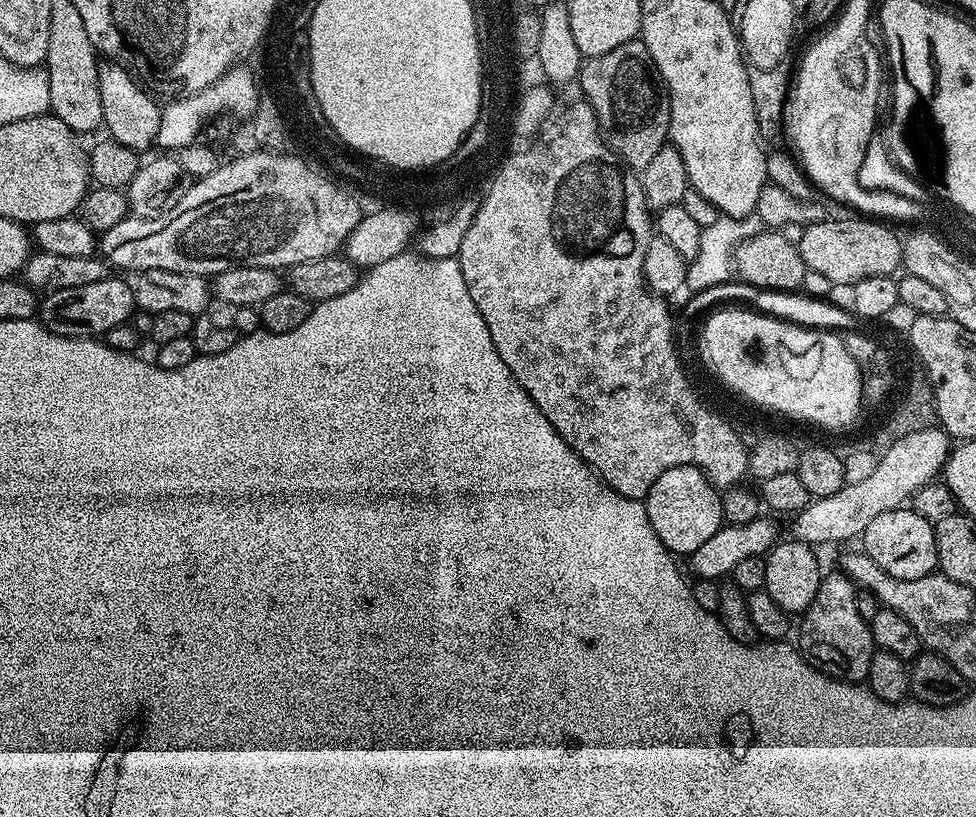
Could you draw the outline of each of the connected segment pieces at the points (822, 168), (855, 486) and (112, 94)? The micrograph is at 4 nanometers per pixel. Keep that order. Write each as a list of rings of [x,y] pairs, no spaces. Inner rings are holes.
[[[834,22],[828,30],[809,46],[804,61],[801,64],[799,61],[794,87],[784,101],[782,128],[784,124],[784,132],[792,143],[791,151],[809,180],[830,199],[849,204],[868,218],[892,222],[897,216],[900,220],[912,220],[918,210],[916,202],[894,193],[867,189],[858,180],[859,168],[873,143],[872,131],[877,130],[878,120],[868,120],[868,116],[860,116],[856,124],[848,120],[848,92],[844,92],[844,88],[836,84],[836,76],[832,76],[832,72],[836,72],[836,60],[840,60],[840,72],[844,72],[846,22]],[[836,88],[840,88],[840,92],[836,92]],[[836,96],[844,100],[844,116],[840,116],[840,100],[836,100]],[[832,100],[836,100],[836,104],[832,104]]]
[[[933,426],[926,430],[918,430],[914,434],[895,437],[891,443],[892,445],[885,450],[884,456],[882,452],[877,459],[873,473],[863,482],[845,484],[838,494],[813,499],[807,507],[795,513],[793,520],[796,521],[792,524],[791,539],[800,540],[803,544],[819,546],[819,544],[828,544],[831,540],[852,540],[855,536],[856,539],[863,537],[866,526],[870,526],[870,521],[878,518],[878,514],[907,505],[914,493],[922,490],[922,486],[933,483],[943,473],[950,451],[950,437],[943,428]]]
[[[104,62],[99,67],[98,90],[102,94],[103,127],[108,128],[107,135],[130,150],[141,154],[147,153],[147,148],[155,140],[157,143],[160,136],[162,108],[161,105],[156,105],[157,97],[141,87],[136,77],[121,64]]]

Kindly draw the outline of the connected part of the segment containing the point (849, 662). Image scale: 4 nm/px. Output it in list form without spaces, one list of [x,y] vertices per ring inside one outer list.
[[[835,571],[821,579],[814,602],[802,614],[798,648],[808,664],[822,674],[847,684],[860,684],[867,681],[872,661],[872,629],[869,621],[858,614],[858,605],[854,603],[856,585],[843,571]]]

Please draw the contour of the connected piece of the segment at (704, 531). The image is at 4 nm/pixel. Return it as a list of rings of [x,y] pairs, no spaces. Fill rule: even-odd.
[[[674,466],[650,486],[644,508],[648,511],[650,526],[654,526],[654,534],[662,538],[669,552],[690,554],[724,527],[720,498],[716,485],[708,481],[702,470],[694,466]]]

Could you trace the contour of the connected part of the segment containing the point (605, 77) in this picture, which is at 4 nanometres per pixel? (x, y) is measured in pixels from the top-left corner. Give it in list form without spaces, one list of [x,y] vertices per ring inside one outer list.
[[[637,38],[622,46],[614,46],[610,54],[585,59],[578,77],[579,84],[584,91],[583,99],[594,110],[608,147],[629,169],[642,170],[654,154],[669,143],[668,90],[643,40]]]

